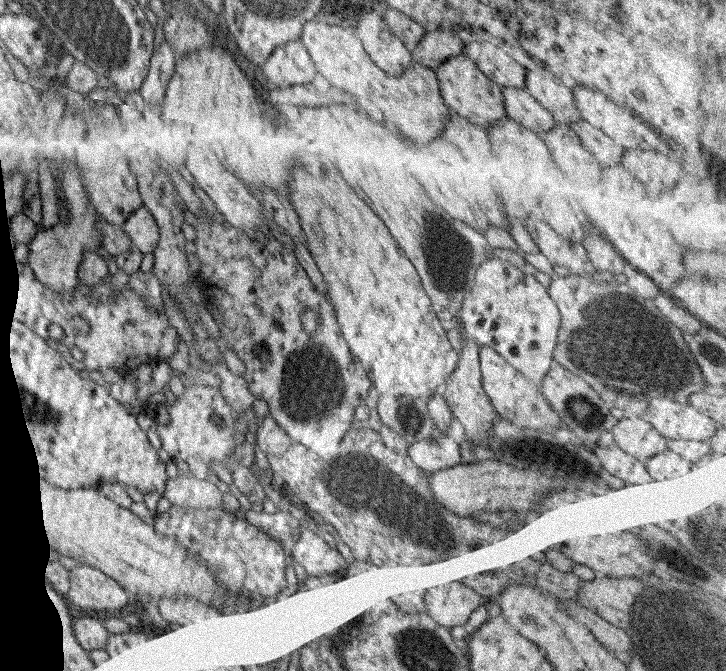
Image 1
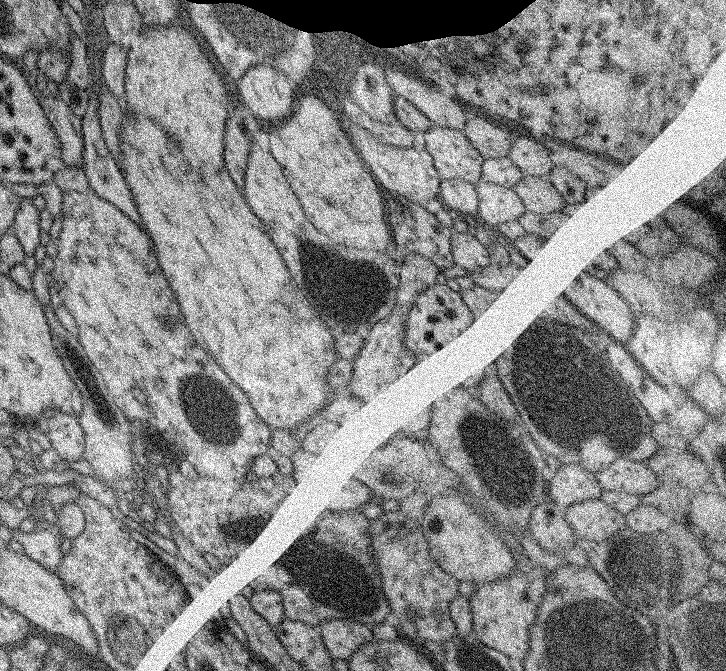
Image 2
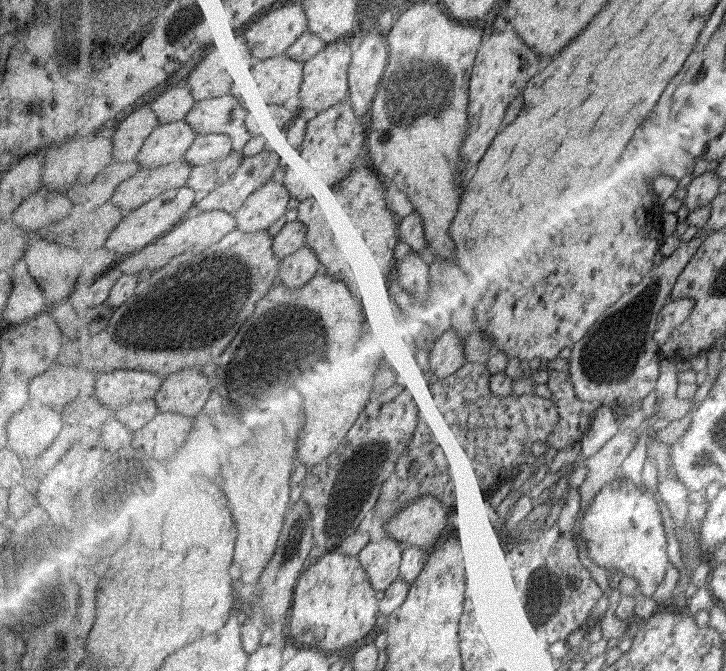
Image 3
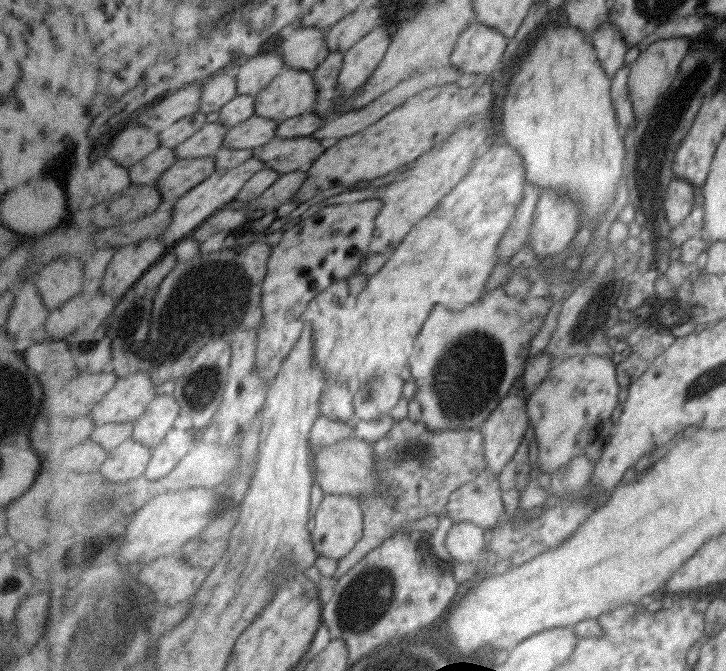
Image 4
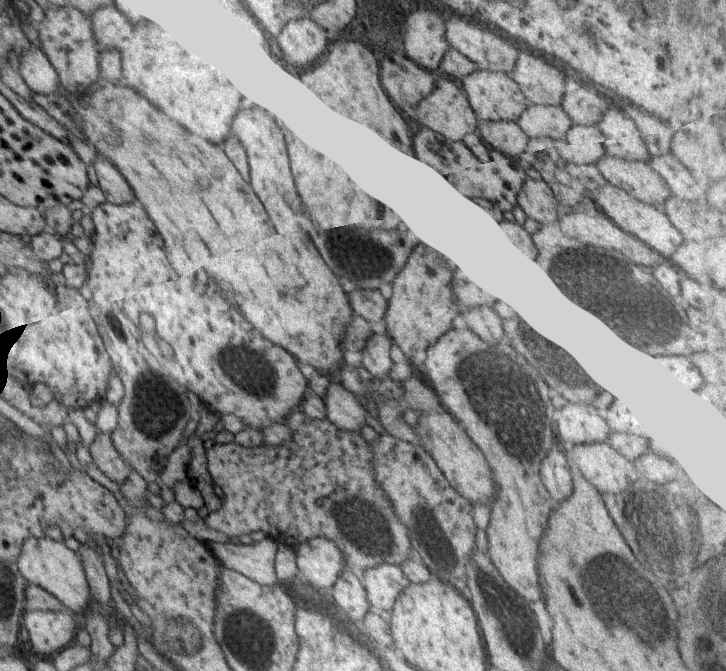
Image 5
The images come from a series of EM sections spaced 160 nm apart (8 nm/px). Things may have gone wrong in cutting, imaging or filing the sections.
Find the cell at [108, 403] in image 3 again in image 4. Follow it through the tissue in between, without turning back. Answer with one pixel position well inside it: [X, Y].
[129, 397]

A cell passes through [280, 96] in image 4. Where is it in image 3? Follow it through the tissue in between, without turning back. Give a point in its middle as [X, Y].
[275, 81]

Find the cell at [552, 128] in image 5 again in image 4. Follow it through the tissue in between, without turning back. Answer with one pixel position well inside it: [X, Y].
[240, 109]

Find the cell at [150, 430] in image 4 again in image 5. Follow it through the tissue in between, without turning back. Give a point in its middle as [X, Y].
[576, 424]

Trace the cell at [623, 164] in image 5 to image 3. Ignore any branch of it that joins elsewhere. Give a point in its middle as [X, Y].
[145, 185]

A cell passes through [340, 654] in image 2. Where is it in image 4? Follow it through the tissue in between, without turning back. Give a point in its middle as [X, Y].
[338, 526]

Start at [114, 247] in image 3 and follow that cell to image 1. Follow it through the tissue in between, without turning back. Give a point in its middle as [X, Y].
[644, 249]

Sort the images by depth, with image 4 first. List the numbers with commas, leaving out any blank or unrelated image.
4, 1, 2, 5, 3

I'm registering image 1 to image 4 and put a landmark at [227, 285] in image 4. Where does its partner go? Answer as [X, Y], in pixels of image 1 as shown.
[597, 341]

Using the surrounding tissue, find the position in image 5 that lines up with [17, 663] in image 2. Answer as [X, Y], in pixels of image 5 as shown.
[69, 668]

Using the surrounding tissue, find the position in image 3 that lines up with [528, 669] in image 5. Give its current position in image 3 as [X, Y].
[242, 652]

